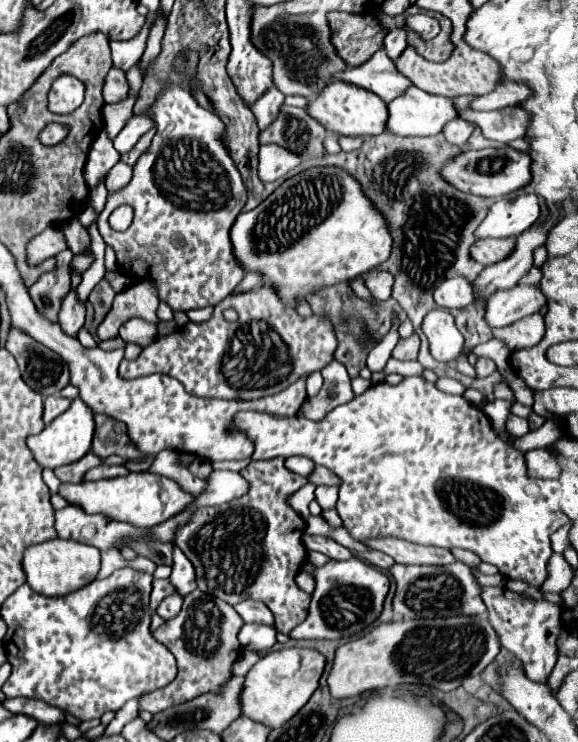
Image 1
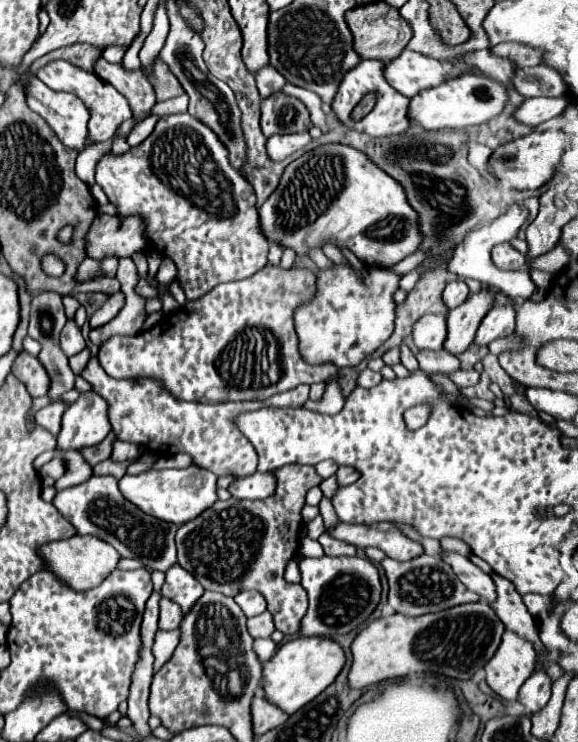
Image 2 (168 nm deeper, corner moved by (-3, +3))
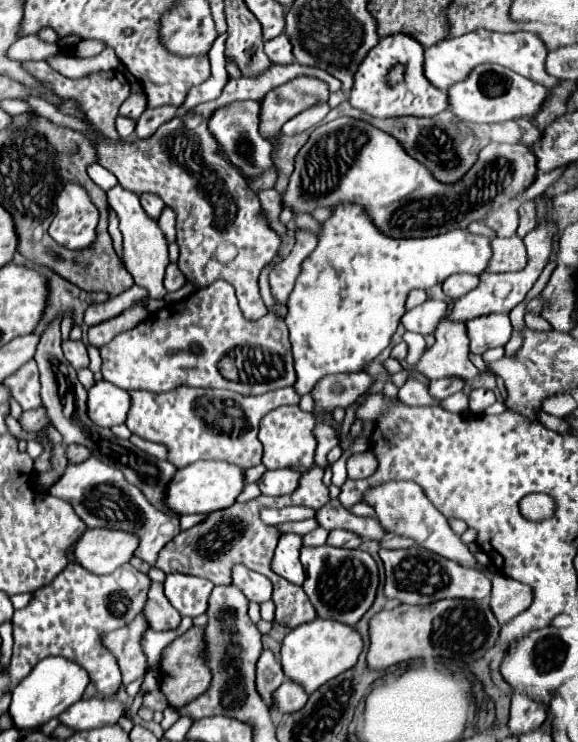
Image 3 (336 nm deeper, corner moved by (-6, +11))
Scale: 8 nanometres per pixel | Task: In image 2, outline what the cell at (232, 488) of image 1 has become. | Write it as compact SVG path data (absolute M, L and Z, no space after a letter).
M253 473L249 477L235 477L227 487L235 499L265 499L273 495L275 477L269 473Z

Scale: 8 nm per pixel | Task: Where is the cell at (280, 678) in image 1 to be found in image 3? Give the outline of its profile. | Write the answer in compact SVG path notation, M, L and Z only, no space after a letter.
M316 617L314 621L292 629L284 637L282 655L280 655L282 669L286 677L304 685L306 693L314 693L326 681L354 667L358 661L358 655L362 653L362 647L364 643L362 643L360 633L352 629L350 625L340 625L340 621L328 621L328 619Z

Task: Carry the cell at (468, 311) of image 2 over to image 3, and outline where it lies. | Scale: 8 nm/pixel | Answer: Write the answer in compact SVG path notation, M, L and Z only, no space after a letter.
M444 319L436 329L436 343L420 357L416 365L404 363L406 369L424 375L426 379L460 377L474 379L478 369L468 359L468 337L464 323L450 323Z

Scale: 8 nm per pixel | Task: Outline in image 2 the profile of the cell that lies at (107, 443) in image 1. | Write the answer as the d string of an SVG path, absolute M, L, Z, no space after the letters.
M111 431L109 437L105 437L105 441L101 441L101 445L93 445L91 449L81 449L83 459L89 465L97 465L97 463L109 459L111 457L111 451L113 451L113 441L115 441L115 433Z

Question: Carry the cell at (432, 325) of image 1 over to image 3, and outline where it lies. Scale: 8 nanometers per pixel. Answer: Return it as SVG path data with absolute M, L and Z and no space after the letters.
M428 299L426 303L410 309L404 313L402 317L402 325L408 331L416 331L422 335L428 335L436 329L440 317L444 317L448 313L448 303L446 301L432 301Z

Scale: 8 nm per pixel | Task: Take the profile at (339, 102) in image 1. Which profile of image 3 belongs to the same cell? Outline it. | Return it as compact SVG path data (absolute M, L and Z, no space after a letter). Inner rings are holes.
M394 33L394 35L382 37L378 41L378 45L360 63L360 67L354 75L352 91L350 91L350 105L356 109L362 109L374 117L400 117L400 115L434 117L440 111L448 109L448 93L436 89L424 77L424 45L420 45L410 35ZM396 63L406 65L404 81L396 83L396 85L388 85L386 75Z

